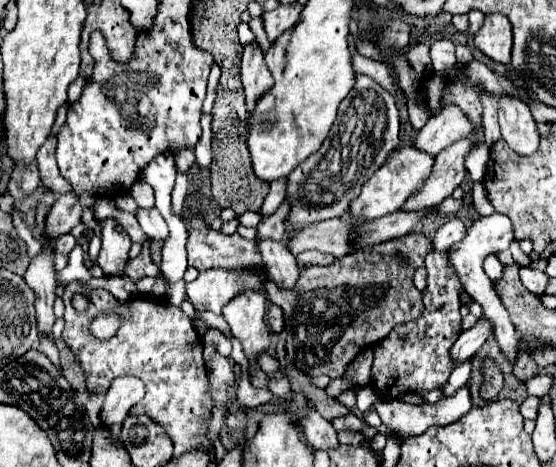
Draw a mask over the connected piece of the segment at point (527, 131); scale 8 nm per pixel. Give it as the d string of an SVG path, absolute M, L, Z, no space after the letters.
M502 99L498 109L500 131L518 155L532 155L540 145L540 133L528 105L520 99Z

